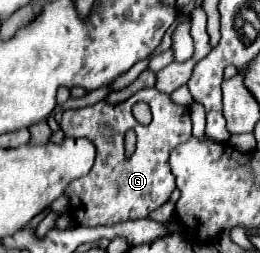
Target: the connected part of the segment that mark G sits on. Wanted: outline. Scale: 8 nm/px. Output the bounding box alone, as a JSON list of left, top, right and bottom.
[61,88,191,226]

